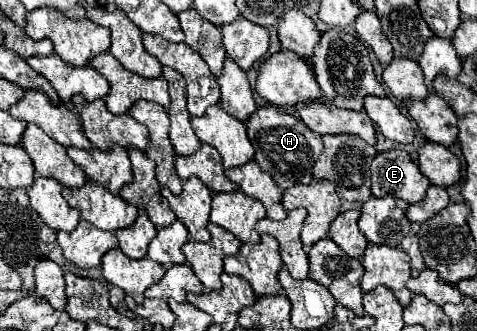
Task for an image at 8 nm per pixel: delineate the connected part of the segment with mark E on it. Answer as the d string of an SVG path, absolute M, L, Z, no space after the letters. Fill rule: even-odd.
M390 149L374 157L372 165L374 197L392 195L408 203L418 203L426 195L428 187L430 183L404 149Z

